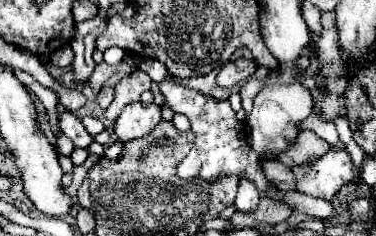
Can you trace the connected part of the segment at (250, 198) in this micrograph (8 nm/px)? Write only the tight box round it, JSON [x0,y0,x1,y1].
[235,181,259,213]

